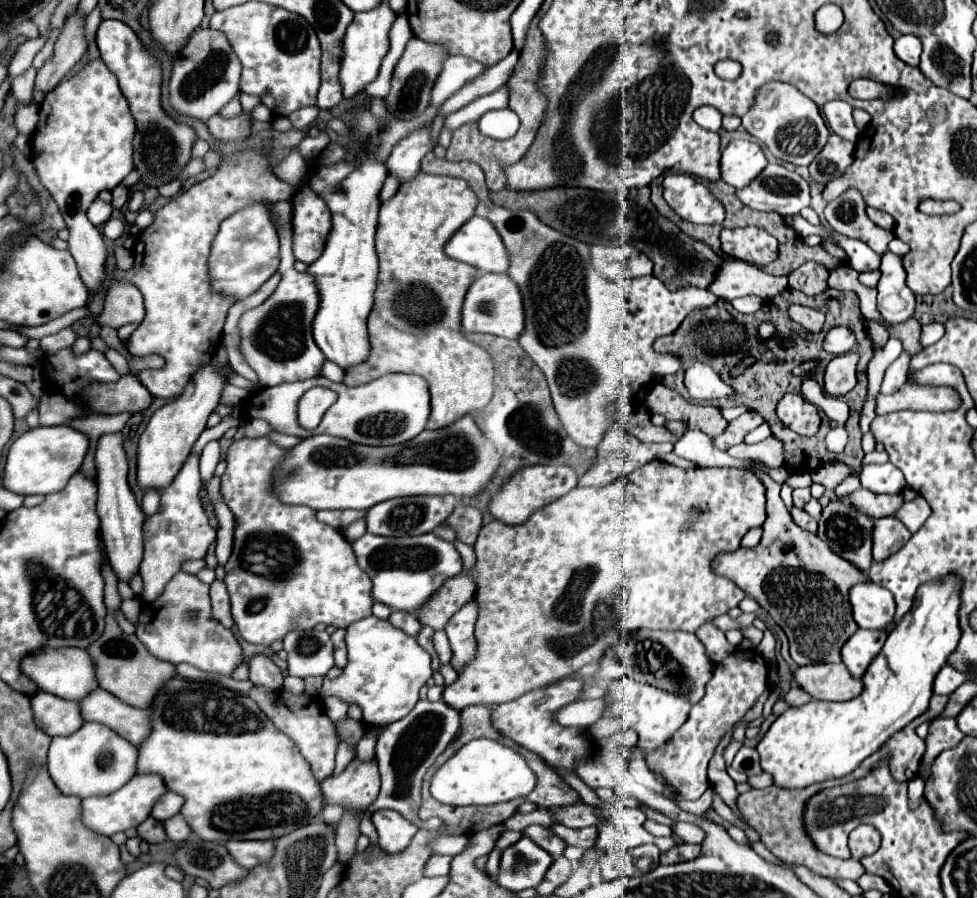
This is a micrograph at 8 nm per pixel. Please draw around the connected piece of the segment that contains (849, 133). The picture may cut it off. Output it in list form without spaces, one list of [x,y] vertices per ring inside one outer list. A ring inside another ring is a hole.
[[[829,101],[823,107],[823,113],[827,117],[827,123],[829,123],[831,131],[837,133],[843,139],[857,141],[859,129],[857,129],[857,125],[851,117],[851,111],[853,111],[853,107],[849,107],[847,101]]]

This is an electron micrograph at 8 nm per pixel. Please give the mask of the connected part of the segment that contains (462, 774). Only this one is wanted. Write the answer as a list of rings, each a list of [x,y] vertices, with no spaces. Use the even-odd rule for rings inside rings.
[[[473,739],[447,759],[431,779],[431,795],[445,805],[493,805],[525,797],[536,785],[536,776],[523,756],[491,739]]]

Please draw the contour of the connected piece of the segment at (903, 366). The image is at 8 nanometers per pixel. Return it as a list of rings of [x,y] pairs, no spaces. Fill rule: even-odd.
[[[901,353],[901,357],[885,371],[885,379],[883,379],[883,385],[881,385],[883,395],[895,393],[899,389],[899,385],[903,385],[907,381],[909,361],[911,361],[911,357],[905,357],[905,353]]]

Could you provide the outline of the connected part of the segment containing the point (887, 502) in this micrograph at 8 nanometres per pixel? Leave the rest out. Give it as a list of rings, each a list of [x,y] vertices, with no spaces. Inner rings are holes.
[[[857,489],[855,493],[847,495],[845,499],[849,501],[849,505],[857,507],[859,511],[863,511],[871,519],[889,517],[903,505],[901,493],[897,493],[897,495],[877,495],[877,493],[871,493],[867,489]]]

